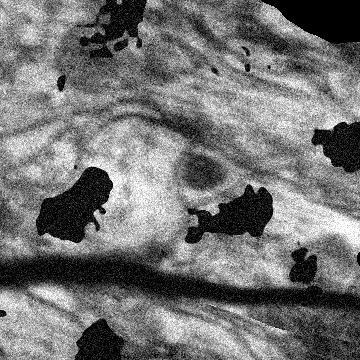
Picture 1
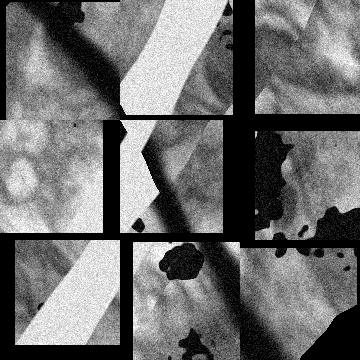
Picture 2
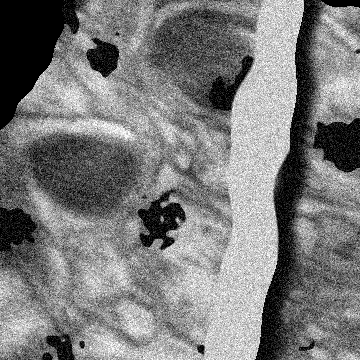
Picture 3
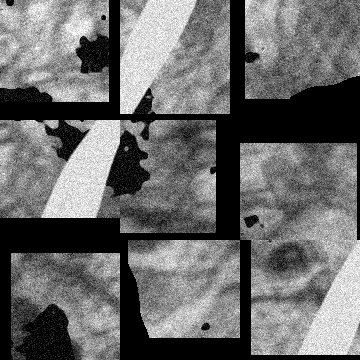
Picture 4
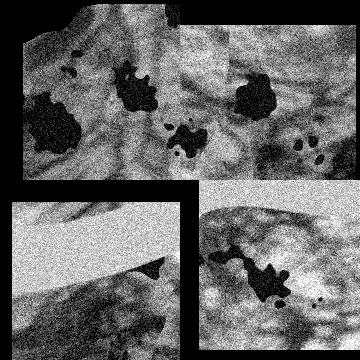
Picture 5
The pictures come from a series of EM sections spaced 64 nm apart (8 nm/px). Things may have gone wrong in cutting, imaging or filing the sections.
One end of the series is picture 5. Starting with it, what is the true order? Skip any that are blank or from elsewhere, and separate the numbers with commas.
5, 4, 1, 2, 3

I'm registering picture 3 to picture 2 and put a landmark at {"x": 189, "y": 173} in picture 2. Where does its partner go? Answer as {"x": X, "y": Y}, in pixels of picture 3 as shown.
{"x": 225, "y": 217}

